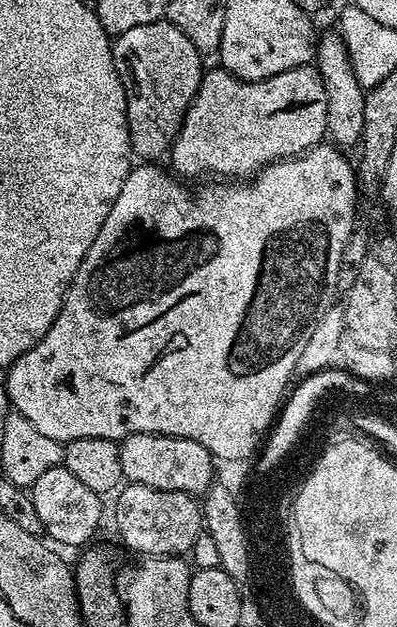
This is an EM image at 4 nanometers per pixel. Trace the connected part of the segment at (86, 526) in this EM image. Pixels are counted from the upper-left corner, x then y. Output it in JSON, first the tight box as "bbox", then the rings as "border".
{"bbox":[29,467,103,547],"border":[[[62,467],[45,471],[45,475],[41,475],[41,479],[37,479],[37,483],[29,487],[29,492],[42,532],[47,532],[56,546],[83,547],[88,544],[86,541],[94,535],[95,528],[103,517],[103,505],[99,502],[102,501],[100,494],[89,491],[89,487],[81,483],[81,479],[77,479],[68,469]]]}

